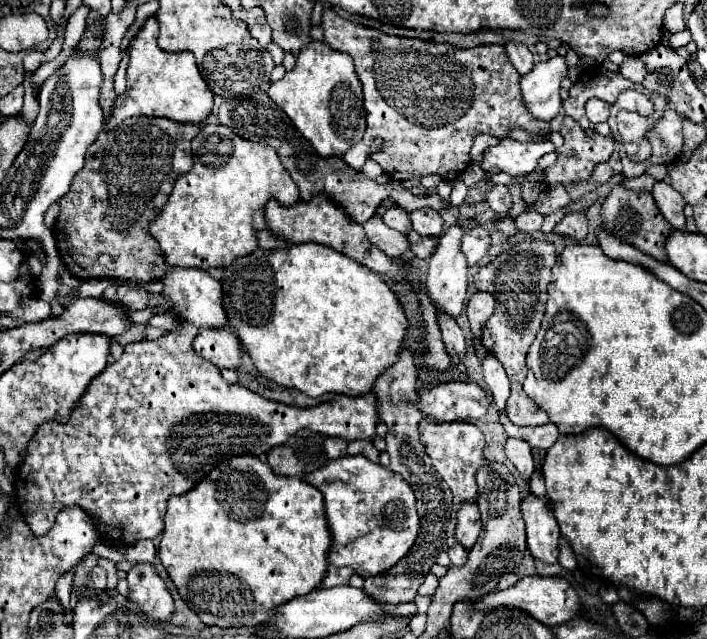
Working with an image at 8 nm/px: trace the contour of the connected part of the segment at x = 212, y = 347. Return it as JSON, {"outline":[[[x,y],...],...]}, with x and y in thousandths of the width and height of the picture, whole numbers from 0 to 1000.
{"outline":[[[284,515],[273,543],[310,577],[338,577],[341,571],[341,537],[324,515]]]}

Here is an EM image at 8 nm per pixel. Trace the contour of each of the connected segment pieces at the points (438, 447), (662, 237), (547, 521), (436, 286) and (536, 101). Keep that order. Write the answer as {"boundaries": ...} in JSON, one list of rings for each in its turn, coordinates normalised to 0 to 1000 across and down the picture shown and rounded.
{"boundaries":[[[[595,656],[593,662],[593,678],[595,678],[595,693],[601,700],[601,709],[612,718],[612,731],[618,740],[627,746],[627,753],[635,759],[641,772],[641,787],[672,787],[675,784],[675,756],[672,756],[672,740],[678,731],[686,728],[683,703],[686,703],[686,684],[683,678],[669,665],[658,659],[641,659],[632,665],[615,665],[612,659]]],[[[881,290],[867,293],[864,305],[853,315],[853,327],[850,327],[850,343],[853,352],[873,368],[876,374],[898,383],[901,390],[907,390],[909,396],[921,399],[929,408],[943,408],[943,396],[941,396],[941,377],[949,368],[949,352],[943,352],[941,340],[932,333],[924,305],[921,302],[898,302],[884,296]]],[[[748,772],[737,787],[737,803],[745,825],[745,856],[751,869],[768,881],[788,881],[788,847],[793,840],[793,831],[782,809],[777,781]]],[[[641,352],[641,355],[635,355],[629,362],[618,393],[607,405],[607,424],[604,424],[604,437],[601,437],[604,462],[607,462],[610,474],[615,477],[615,487],[618,490],[632,490],[641,499],[646,499],[652,493],[655,474],[658,474],[658,455],[661,455],[661,427],[663,427],[663,418],[661,418],[658,402],[655,402],[652,390],[649,390],[649,377],[652,377],[655,365],[658,362],[649,352]]],[[[785,86],[771,99],[760,99],[745,121],[737,121],[737,155],[754,186],[779,189],[793,177],[791,130],[799,117],[799,89]]]]}

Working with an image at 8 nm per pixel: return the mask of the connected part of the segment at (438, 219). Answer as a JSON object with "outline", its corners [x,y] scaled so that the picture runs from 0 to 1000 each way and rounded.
{"outline":[[[590,327],[579,333],[579,340],[584,349],[584,362],[590,362],[598,371],[621,371],[627,362],[627,340],[615,327]]]}

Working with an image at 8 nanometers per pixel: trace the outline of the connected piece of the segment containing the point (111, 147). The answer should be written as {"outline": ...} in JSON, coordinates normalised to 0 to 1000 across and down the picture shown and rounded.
{"outline":[[[182,183],[157,205],[143,205],[129,224],[120,246],[120,261],[103,277],[98,302],[83,311],[86,333],[75,352],[83,399],[95,424],[112,437],[137,433],[177,433],[185,440],[216,440],[236,427],[225,380],[208,368],[208,352],[228,333],[248,283],[270,268],[270,218],[281,208],[279,196],[253,196],[250,189],[231,183]]]}

